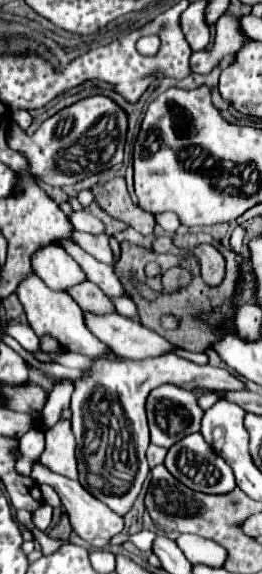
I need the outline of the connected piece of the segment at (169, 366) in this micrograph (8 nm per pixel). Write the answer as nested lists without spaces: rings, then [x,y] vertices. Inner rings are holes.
[[[160,355],[160,357],[142,359],[142,361],[100,359],[92,367],[92,375],[80,379],[72,393],[70,409],[72,409],[72,431],[76,435],[76,459],[78,459],[78,473],[80,473],[78,481],[86,491],[90,491],[102,503],[110,505],[110,509],[116,511],[118,515],[126,515],[132,509],[132,505],[142,489],[142,483],[150,471],[148,463],[146,463],[146,449],[150,445],[150,433],[148,433],[148,421],[146,421],[146,397],[150,395],[152,389],[166,385],[166,383],[176,385],[186,391],[192,391],[192,389],[208,389],[208,391],[210,389],[214,389],[214,391],[244,389],[244,385],[234,375],[230,375],[226,369],[218,369],[218,367],[210,367],[210,365],[196,365],[196,363],[176,357],[176,355]],[[92,441],[112,441],[112,443],[100,443],[100,447],[96,449],[96,443],[92,445]]]

